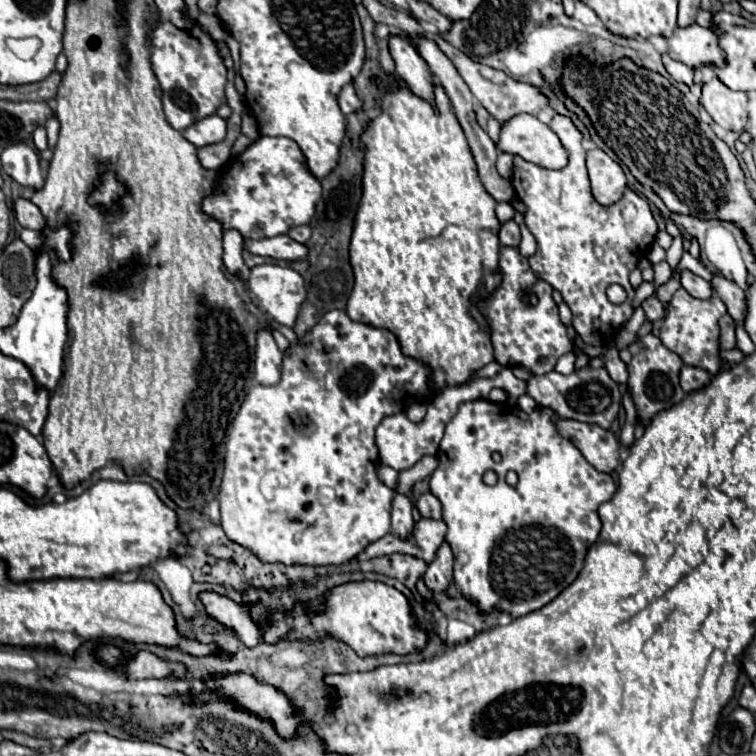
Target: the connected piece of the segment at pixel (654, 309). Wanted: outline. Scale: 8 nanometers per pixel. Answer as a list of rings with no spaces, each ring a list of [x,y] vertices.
[[[648,297],[648,299],[642,303],[642,307],[644,307],[644,311],[646,311],[648,321],[652,321],[652,323],[656,323],[656,321],[664,315],[664,305],[660,303],[658,297]]]

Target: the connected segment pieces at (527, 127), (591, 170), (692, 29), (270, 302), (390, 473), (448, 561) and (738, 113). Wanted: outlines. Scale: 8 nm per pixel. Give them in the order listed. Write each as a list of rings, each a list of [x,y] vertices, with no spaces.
[[[520,113],[502,125],[498,149],[520,155],[546,169],[562,169],[568,165],[568,151],[558,135],[530,113]]]
[[[594,149],[588,153],[586,167],[592,183],[594,201],[604,207],[616,203],[626,189],[626,177],[622,167],[612,161],[602,149]]]
[[[690,25],[686,29],[676,29],[672,37],[668,37],[670,43],[670,57],[676,61],[698,69],[704,65],[724,65],[726,57],[724,51],[718,45],[718,37],[706,27]]]
[[[258,265],[250,269],[248,273],[248,289],[254,293],[256,303],[260,309],[264,309],[276,323],[294,327],[296,317],[300,313],[300,307],[306,299],[306,289],[304,289],[304,279],[290,267],[280,267],[280,265]]]
[[[378,465],[378,479],[380,479],[386,487],[392,487],[392,485],[396,485],[396,481],[398,481],[398,471],[394,471],[394,469],[386,467],[386,465]]]
[[[444,543],[438,549],[436,559],[428,565],[428,569],[424,573],[424,583],[432,593],[436,593],[436,595],[446,593],[448,585],[452,583],[452,563],[454,563],[454,557],[450,553],[450,547]]]
[[[714,77],[702,85],[700,103],[720,127],[728,131],[744,129],[746,117],[748,117],[746,93],[732,91],[718,77]]]

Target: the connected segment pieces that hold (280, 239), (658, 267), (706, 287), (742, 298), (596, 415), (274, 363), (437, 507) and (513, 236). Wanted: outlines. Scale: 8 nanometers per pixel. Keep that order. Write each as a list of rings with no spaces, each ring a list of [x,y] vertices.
[[[278,235],[278,237],[270,237],[270,239],[260,239],[260,241],[246,241],[244,245],[254,255],[272,257],[272,259],[280,259],[280,261],[308,259],[308,247],[304,243],[290,239],[288,235]]]
[[[660,261],[660,263],[654,265],[654,285],[656,287],[666,283],[670,277],[672,277],[672,269],[670,269],[670,265],[666,261]]]
[[[682,271],[680,273],[680,285],[696,299],[708,299],[712,295],[712,287],[710,283],[706,283],[702,277],[694,275],[692,271]]]
[[[714,277],[712,285],[714,285],[716,295],[728,307],[730,317],[742,327],[744,317],[746,317],[746,293],[738,285],[734,285],[734,281],[726,281],[724,277]]]
[[[582,367],[570,375],[560,375],[556,371],[550,371],[546,375],[534,375],[528,381],[528,395],[542,407],[554,409],[564,419],[574,419],[582,423],[594,423],[602,429],[610,429],[612,421],[620,413],[622,395],[618,389],[618,383],[612,381],[608,371],[604,367]]]
[[[258,331],[256,345],[256,381],[260,385],[276,385],[282,375],[282,351],[268,331]]]
[[[424,493],[424,495],[416,501],[416,507],[418,507],[418,511],[420,511],[422,517],[442,519],[442,505],[440,505],[440,501],[438,501],[432,493]]]
[[[514,221],[502,223],[498,239],[500,239],[502,247],[518,247],[518,243],[520,243],[520,227]]]

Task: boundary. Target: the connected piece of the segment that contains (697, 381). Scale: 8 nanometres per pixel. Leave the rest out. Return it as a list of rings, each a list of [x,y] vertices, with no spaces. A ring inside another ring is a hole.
[[[684,365],[680,371],[680,385],[686,393],[692,393],[692,391],[706,387],[710,383],[710,379],[712,379],[710,373],[706,373],[704,369],[698,369],[698,367]]]

